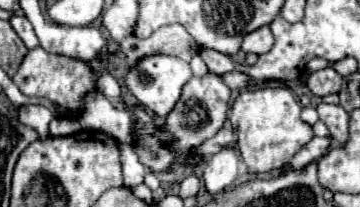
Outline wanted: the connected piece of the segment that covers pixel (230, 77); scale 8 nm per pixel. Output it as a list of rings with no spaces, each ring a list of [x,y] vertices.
[[[226,73],[220,77],[230,89],[242,89],[242,87],[248,87],[252,83],[252,79],[248,75],[242,75],[242,73]]]

